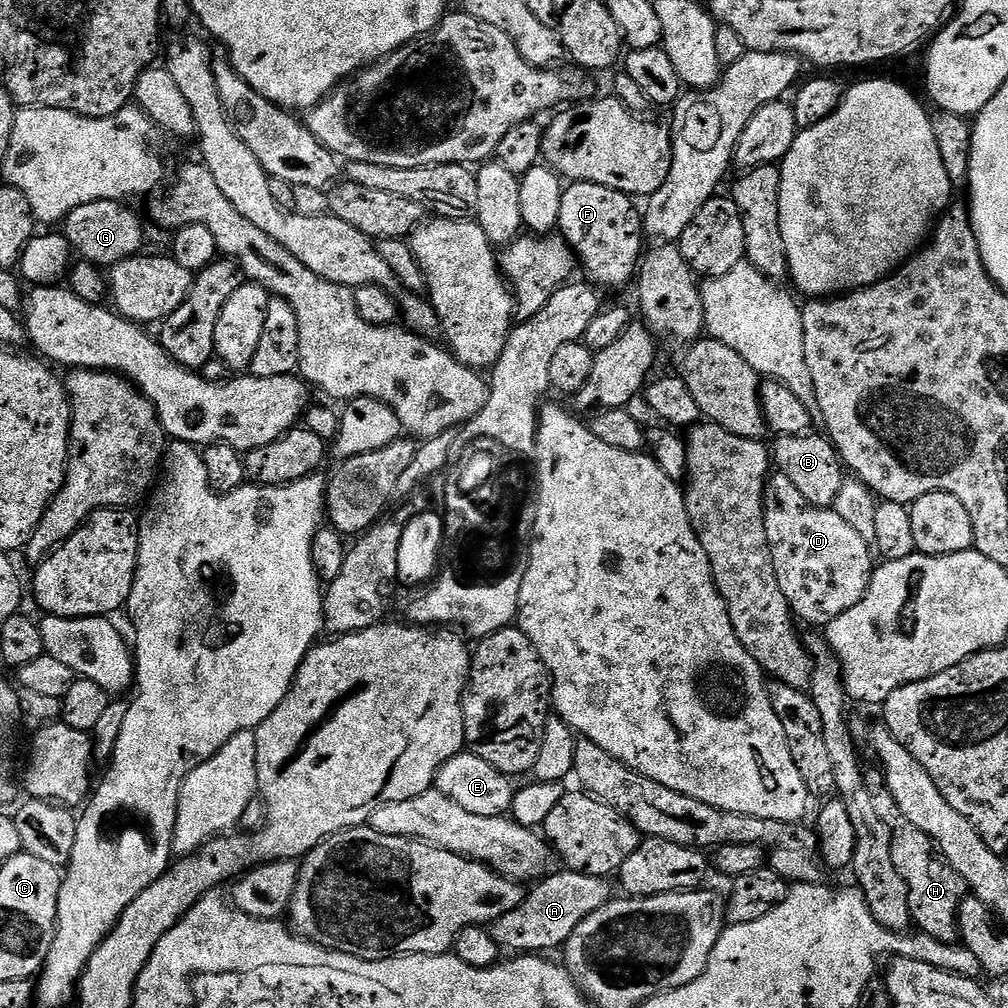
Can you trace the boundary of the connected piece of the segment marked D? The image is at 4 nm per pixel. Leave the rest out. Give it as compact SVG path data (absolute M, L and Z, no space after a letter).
M772 474L764 491L764 521L770 554L774 558L774 574L778 574L778 586L782 586L782 594L786 594L786 602L797 621L805 620L812 624L808 626L827 626L834 622L834 618L846 614L846 610L862 602L872 581L874 548L862 538L862 534L858 534L858 530L854 530L854 526L850 526L850 522L846 522L846 518L842 518L842 514L808 504L790 478Z

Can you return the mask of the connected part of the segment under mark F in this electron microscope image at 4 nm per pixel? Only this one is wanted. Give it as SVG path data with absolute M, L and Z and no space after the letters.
M572 182L564 188L558 232L572 247L579 267L589 276L585 277L597 289L624 288L637 279L646 237L642 212L636 204L633 197L610 190L610 186Z

